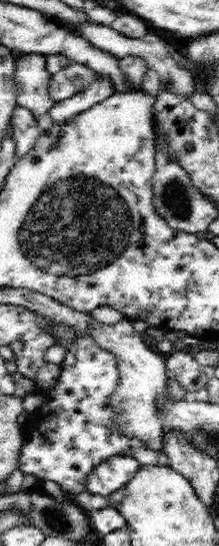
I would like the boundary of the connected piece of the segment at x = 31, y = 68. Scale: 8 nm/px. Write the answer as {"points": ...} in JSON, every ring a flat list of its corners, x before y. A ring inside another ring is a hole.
{"points":[[42,53,24,55,17,61,17,106,27,108,36,120,58,104,49,96,49,58]]}

